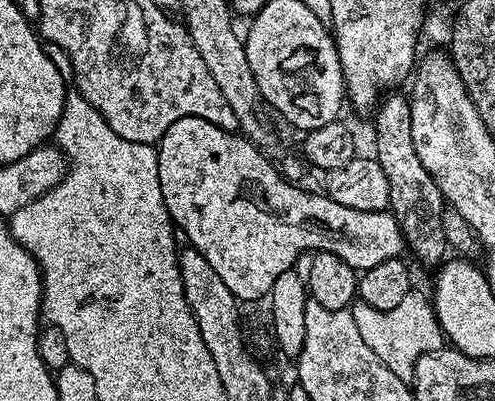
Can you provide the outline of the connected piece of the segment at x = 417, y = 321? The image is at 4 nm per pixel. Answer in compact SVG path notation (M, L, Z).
M411 294L392 310L377 310L358 300L353 303L352 313L364 344L372 348L376 356L401 378L413 379L414 365L421 354L443 349L444 335L429 297L420 298L417 294Z

